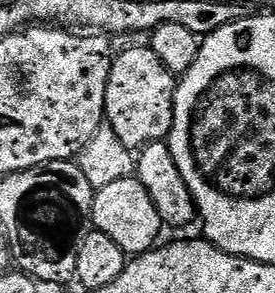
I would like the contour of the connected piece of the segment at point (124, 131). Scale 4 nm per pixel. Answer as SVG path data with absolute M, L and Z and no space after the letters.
M145 45L122 49L114 56L111 75L107 79L105 121L115 131L123 147L140 151L144 145L165 141L173 125L174 74L159 63L155 51Z

